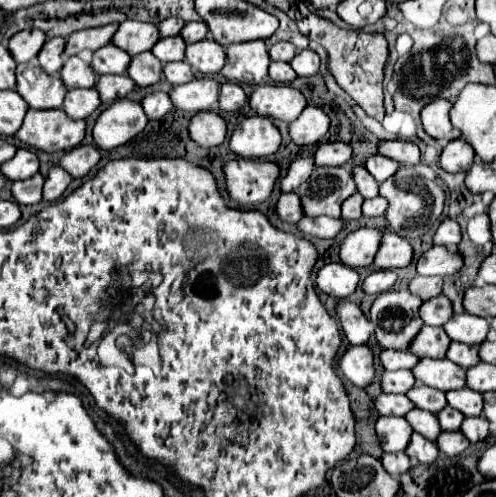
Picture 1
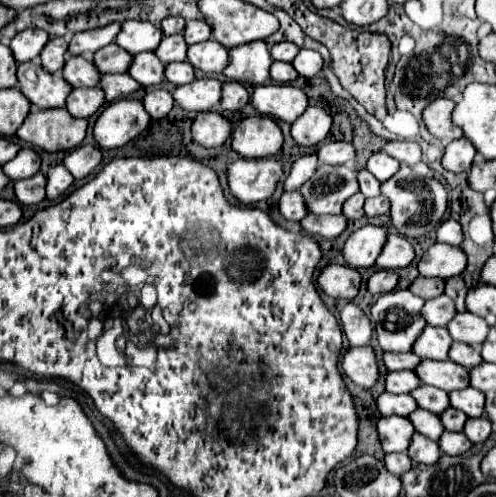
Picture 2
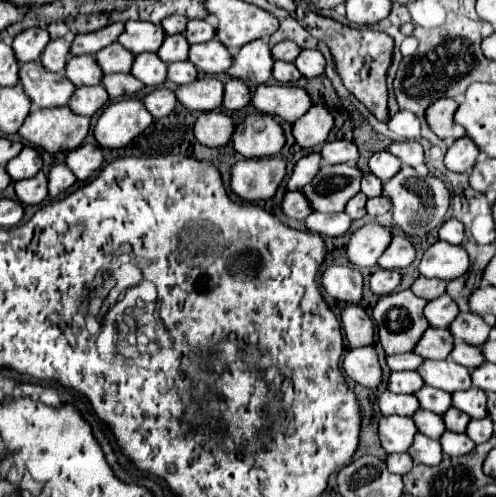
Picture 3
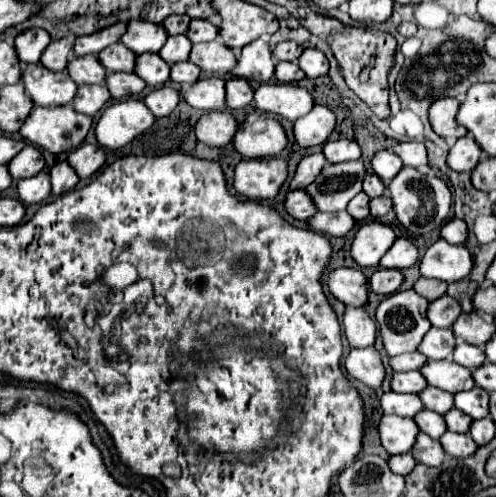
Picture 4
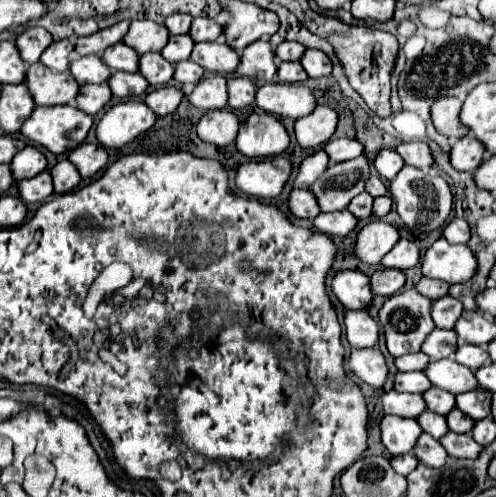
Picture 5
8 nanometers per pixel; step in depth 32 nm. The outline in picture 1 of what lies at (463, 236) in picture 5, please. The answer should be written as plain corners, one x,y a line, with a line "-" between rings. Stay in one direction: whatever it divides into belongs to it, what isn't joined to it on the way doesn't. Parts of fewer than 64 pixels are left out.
446,218
442,220
442,224
438,226
436,234
434,234
434,244
444,244
444,246
458,246
462,240
462,232
460,232
460,226
456,220
452,218

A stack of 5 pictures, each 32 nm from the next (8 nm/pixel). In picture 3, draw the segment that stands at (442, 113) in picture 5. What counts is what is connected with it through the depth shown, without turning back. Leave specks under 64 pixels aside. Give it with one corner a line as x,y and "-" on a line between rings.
436,100
426,110
426,120
430,130
440,136
447,146
451,146
457,139
462,138
466,132
454,122
454,112
458,108
456,100

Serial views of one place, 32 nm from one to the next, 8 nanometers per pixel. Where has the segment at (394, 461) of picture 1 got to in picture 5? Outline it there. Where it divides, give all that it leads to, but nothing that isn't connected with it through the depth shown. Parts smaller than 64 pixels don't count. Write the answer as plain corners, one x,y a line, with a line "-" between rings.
402,454
402,456
392,458
392,468
394,468
398,474
402,474
402,476
408,476
418,464
420,464
420,462
416,460
414,454

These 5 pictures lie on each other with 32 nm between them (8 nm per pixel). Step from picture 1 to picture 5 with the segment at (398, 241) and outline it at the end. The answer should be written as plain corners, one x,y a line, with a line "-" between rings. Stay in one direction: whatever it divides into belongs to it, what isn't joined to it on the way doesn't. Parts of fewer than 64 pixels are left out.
402,238
384,258
382,258
382,266
386,268
398,268
398,270
408,270
414,268
418,264
418,248
416,244
412,244
410,240

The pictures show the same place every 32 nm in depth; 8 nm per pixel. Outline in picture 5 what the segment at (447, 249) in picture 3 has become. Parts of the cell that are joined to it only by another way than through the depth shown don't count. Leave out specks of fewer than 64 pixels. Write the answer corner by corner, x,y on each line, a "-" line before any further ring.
436,240
424,254
422,274
448,284
466,284
476,274
478,260
466,244
450,244
448,240

